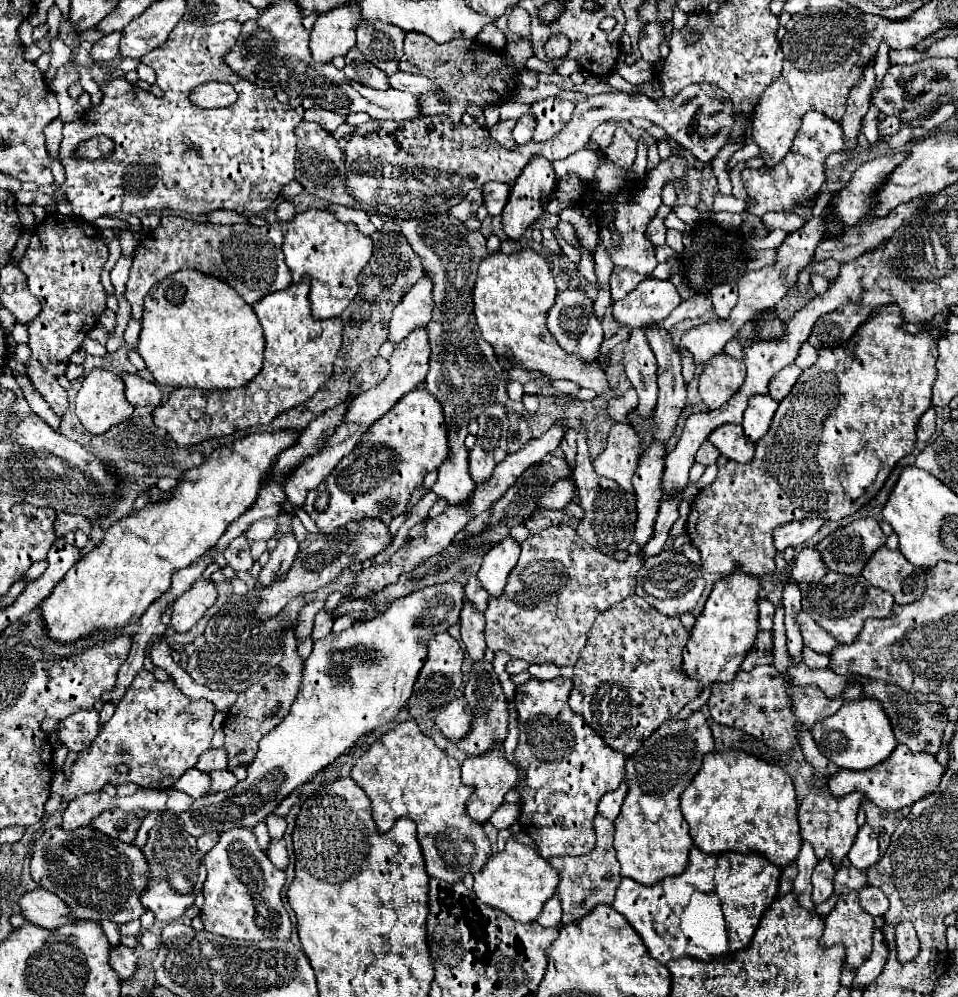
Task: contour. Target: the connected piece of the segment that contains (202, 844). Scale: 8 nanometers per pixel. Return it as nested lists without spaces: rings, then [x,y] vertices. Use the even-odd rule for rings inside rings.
[[[209,832],[209,834],[203,834],[203,836],[197,838],[197,848],[205,854],[205,852],[209,852],[217,842],[219,842],[219,834],[217,834],[217,832]]]

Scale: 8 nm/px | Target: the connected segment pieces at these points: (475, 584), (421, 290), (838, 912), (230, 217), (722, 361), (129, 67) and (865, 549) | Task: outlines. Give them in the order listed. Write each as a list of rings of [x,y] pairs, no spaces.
[[[471,574],[471,576],[467,578],[465,596],[467,596],[467,600],[471,602],[471,606],[475,606],[475,610],[479,610],[479,612],[485,612],[485,610],[487,610],[487,598],[489,598],[489,594],[485,592],[485,588],[481,586],[481,582],[477,580],[475,574]]]
[[[423,276],[393,308],[393,318],[389,322],[389,340],[397,346],[415,328],[427,326],[433,312],[433,282]]]
[[[857,892],[839,896],[835,908],[825,916],[825,932],[819,946],[831,948],[841,944],[845,948],[845,966],[857,970],[871,954],[873,918],[867,914],[857,900]]]
[[[217,210],[217,212],[211,212],[211,216],[209,216],[209,220],[213,222],[213,224],[239,224],[239,222],[245,222],[245,218],[241,216],[241,214],[235,214],[235,212],[221,212],[221,210]]]
[[[717,354],[709,362],[699,378],[699,392],[701,400],[711,408],[723,406],[745,382],[745,364],[727,356]]]
[[[126,57],[117,67],[113,69],[109,78],[119,78],[119,76],[125,76],[128,72],[136,70],[139,63],[139,59]]]
[[[859,518],[837,528],[831,536],[817,542],[817,550],[829,572],[861,574],[873,552],[885,546],[887,536],[873,518]]]

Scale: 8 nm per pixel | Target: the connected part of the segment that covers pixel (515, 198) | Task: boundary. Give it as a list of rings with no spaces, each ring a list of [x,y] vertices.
[[[531,158],[521,176],[513,182],[509,200],[503,208],[503,230],[511,240],[519,240],[527,226],[543,214],[541,198],[551,196],[555,184],[557,178],[551,162],[545,158]]]

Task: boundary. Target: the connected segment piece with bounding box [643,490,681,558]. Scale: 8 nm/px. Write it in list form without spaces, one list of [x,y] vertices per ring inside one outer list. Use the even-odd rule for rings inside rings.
[[[681,490],[673,492],[665,502],[663,506],[659,506],[659,514],[657,514],[657,520],[655,520],[655,534],[651,536],[651,542],[647,544],[647,548],[643,548],[643,556],[655,556],[663,550],[667,538],[669,538],[669,530],[673,526],[673,522],[679,518],[679,512],[677,512],[677,506],[679,502],[675,502],[675,496],[679,494]]]

